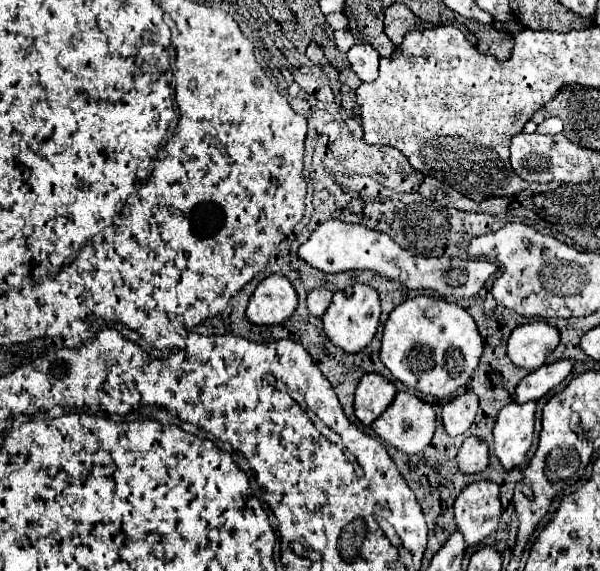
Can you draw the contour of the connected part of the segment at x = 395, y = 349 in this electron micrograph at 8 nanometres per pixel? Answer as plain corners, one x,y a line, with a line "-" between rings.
413,297
395,307
383,327
381,361
405,387
435,399
451,395
467,383
483,353
483,339
471,315
445,299

